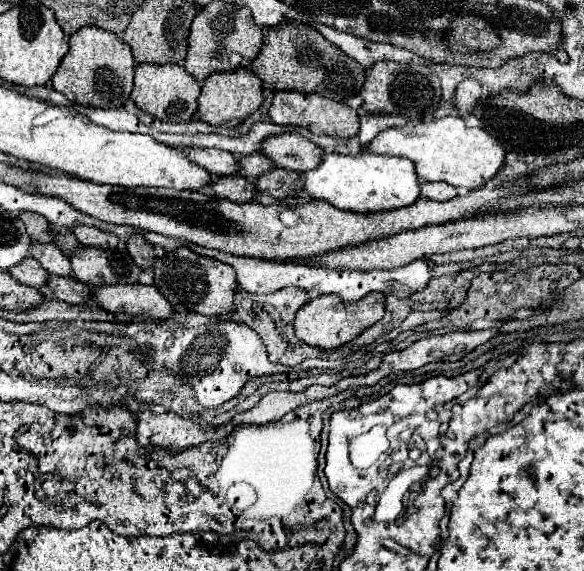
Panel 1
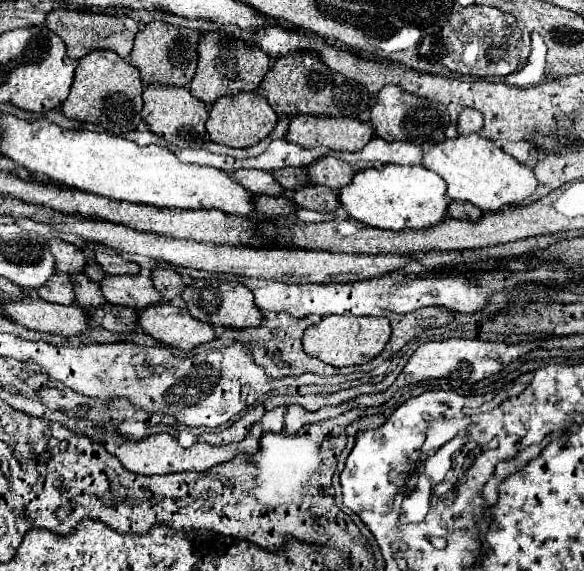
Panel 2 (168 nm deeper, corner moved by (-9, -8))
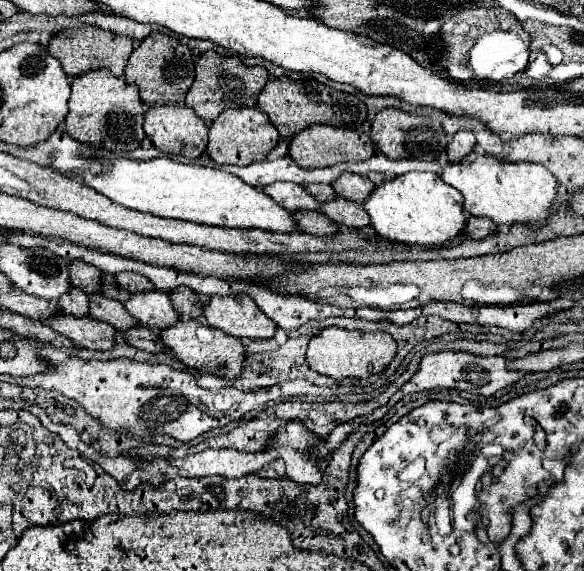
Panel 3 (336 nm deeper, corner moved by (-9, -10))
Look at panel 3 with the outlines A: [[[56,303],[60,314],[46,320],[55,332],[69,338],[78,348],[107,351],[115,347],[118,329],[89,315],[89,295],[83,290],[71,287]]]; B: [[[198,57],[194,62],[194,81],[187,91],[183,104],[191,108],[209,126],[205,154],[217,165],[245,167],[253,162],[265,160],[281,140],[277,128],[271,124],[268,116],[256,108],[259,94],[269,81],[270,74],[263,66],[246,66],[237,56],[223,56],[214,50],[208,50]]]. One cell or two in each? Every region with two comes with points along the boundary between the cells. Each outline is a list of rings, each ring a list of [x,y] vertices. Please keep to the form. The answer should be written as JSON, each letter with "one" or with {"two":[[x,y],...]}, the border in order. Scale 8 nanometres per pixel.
{"A":{"two":[[60,313],[77,317],[89,315]]},"B":{"two":[[255,107],[226,109],[209,126]]}}

